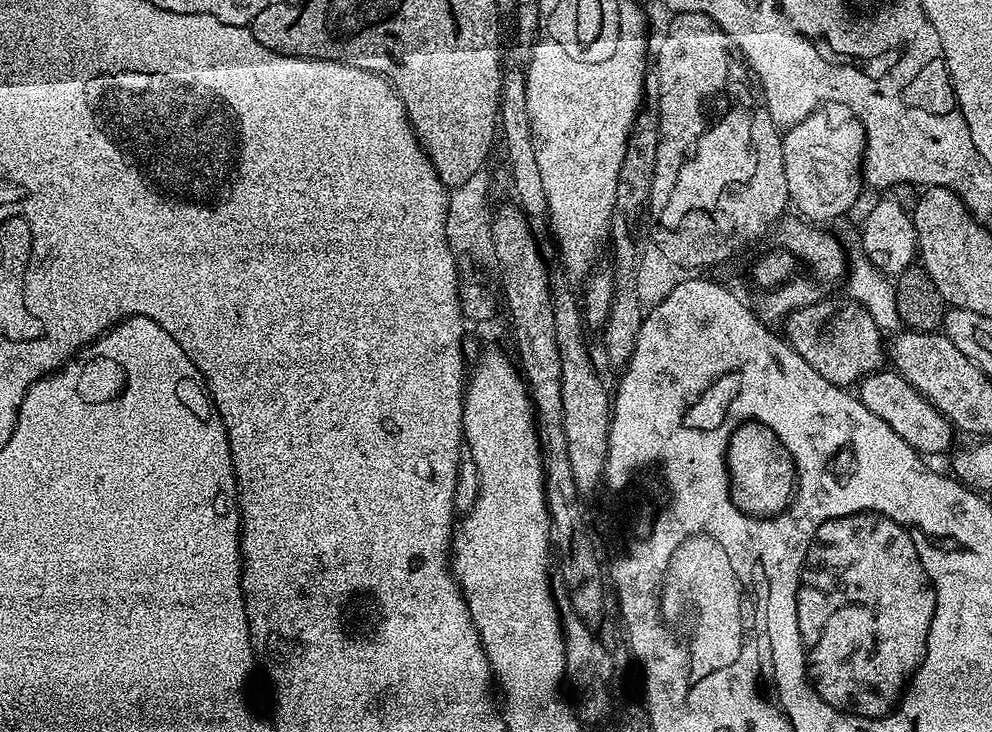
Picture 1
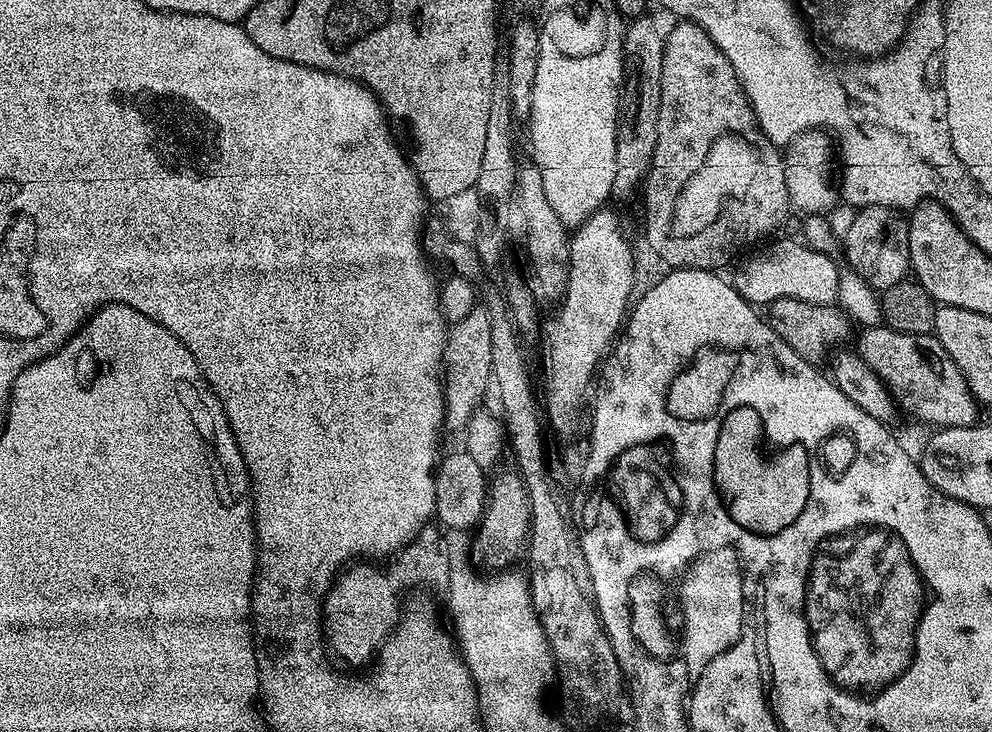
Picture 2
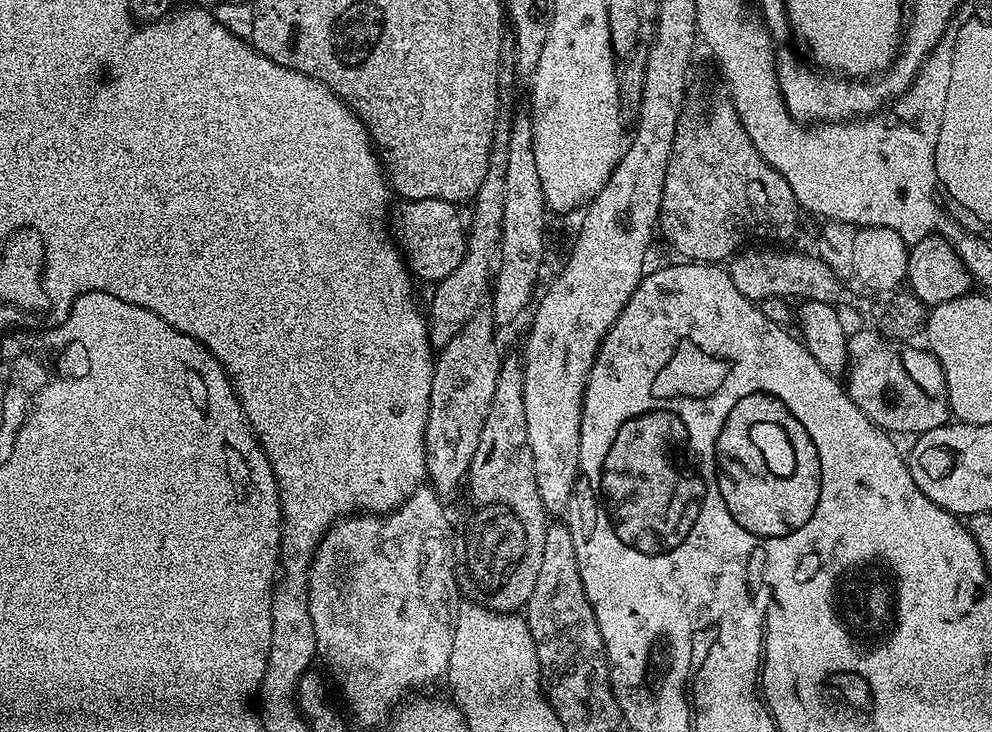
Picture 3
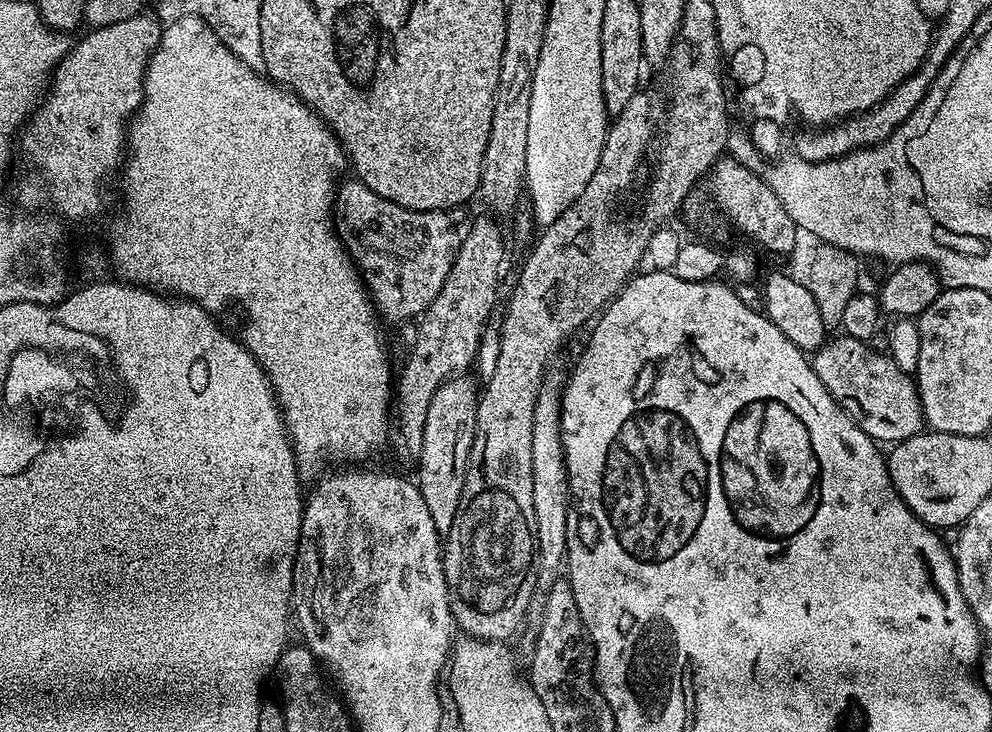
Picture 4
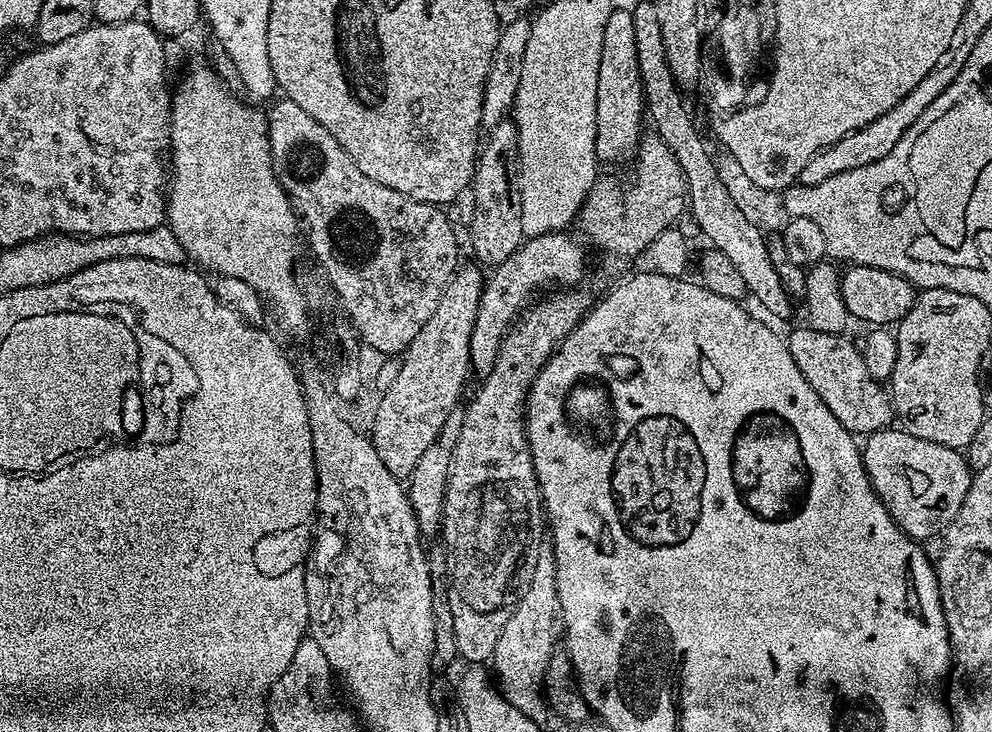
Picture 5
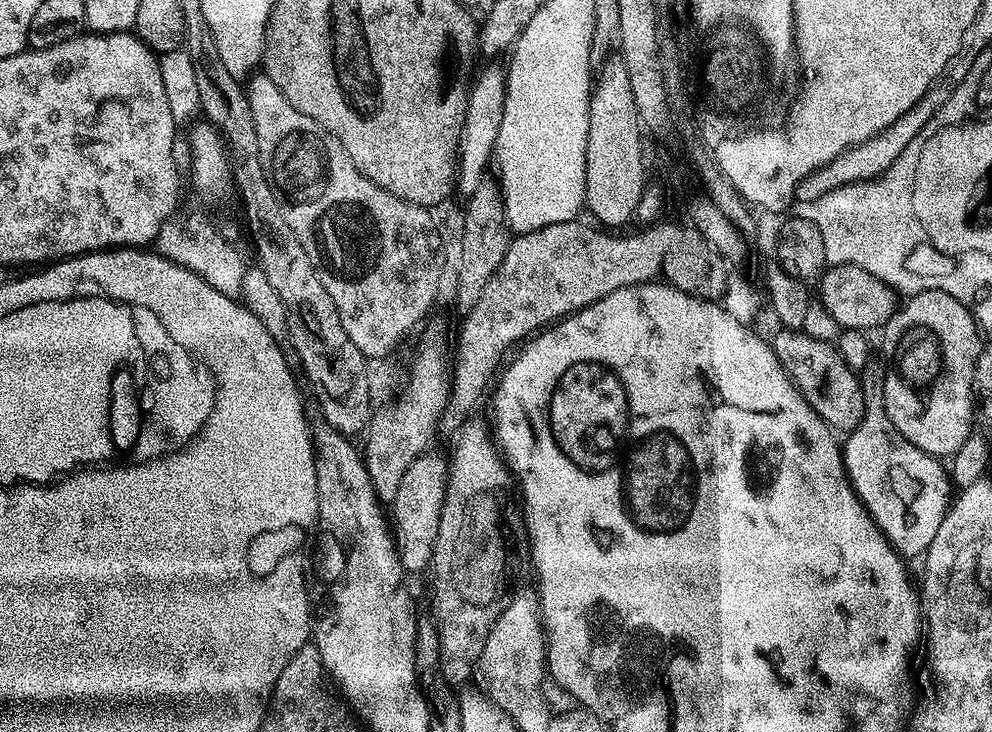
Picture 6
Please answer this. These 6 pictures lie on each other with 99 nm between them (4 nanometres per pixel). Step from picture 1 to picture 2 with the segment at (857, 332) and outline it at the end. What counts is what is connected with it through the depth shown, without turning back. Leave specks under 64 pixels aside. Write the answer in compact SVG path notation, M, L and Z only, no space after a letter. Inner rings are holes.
M792 297L778 298L767 307L766 319L774 332L802 359L815 364L831 363L835 353L851 349L856 338L855 327L847 326L847 317L833 305L814 305Z

